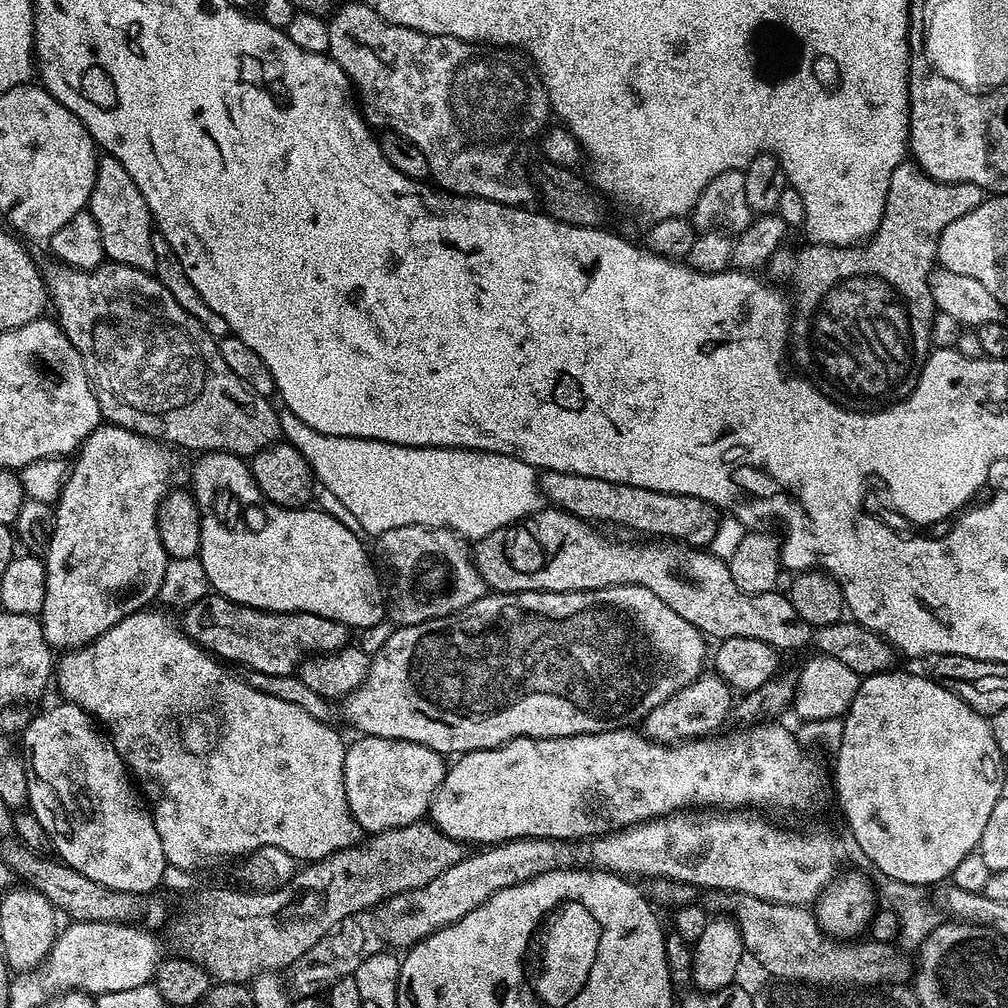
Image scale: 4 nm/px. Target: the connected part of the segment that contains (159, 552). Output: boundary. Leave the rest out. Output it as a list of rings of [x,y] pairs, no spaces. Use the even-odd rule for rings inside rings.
[[[107,422],[101,423],[100,427],[95,428],[85,438],[78,455],[71,461],[73,464],[70,464],[70,467],[67,469],[64,485],[60,488],[60,496],[54,505],[54,519],[50,525],[50,535],[46,551],[42,556],[44,573],[46,574],[46,594],[44,595],[44,604],[38,613],[38,619],[42,626],[42,634],[53,650],[84,648],[91,640],[97,640],[106,630],[110,630],[110,626],[122,622],[122,618],[126,618],[132,612],[147,609],[151,605],[148,603],[151,600],[155,601],[159,597],[160,587],[162,586],[162,574],[166,572],[166,566],[170,557],[162,546],[162,538],[158,534],[156,515],[160,509],[161,500],[168,495],[173,487],[172,471],[180,464],[180,460],[175,454],[177,455],[169,445],[159,440],[149,440],[147,436],[140,436],[137,432],[131,432],[122,426]]]

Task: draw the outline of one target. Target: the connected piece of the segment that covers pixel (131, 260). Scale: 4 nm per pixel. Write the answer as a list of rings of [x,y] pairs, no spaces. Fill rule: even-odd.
[[[104,154],[96,161],[96,177],[86,211],[94,218],[94,222],[98,222],[104,254],[111,263],[155,273],[156,259],[152,241],[154,225],[146,198],[142,198],[142,190],[134,186],[134,178],[126,174],[126,166],[122,166],[122,162],[113,156]]]

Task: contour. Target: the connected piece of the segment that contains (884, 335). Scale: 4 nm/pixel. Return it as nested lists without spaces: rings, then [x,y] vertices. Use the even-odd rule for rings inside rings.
[[[905,162],[890,174],[888,201],[880,229],[867,242],[850,248],[832,248],[829,244],[812,242],[800,253],[791,252],[788,246],[779,247],[772,256],[770,269],[776,276],[785,276],[796,292],[792,356],[802,367],[799,369],[824,380],[840,380],[848,399],[845,401],[852,406],[884,406],[907,398],[934,344],[932,317],[937,310],[930,294],[928,275],[937,263],[938,238],[954,218],[962,218],[962,214],[977,208],[981,199],[982,189],[978,186],[938,184],[916,163]]]

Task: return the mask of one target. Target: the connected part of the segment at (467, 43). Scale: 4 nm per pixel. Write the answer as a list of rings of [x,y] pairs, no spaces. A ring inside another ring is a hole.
[[[356,2],[356,4],[344,4],[335,9],[331,13],[330,19],[328,20],[328,30],[330,32],[330,46],[328,47],[327,55],[331,56],[332,61],[348,76],[349,80],[352,82],[352,87],[354,89],[355,95],[358,97],[358,108],[362,113],[365,120],[368,121],[369,125],[376,130],[387,130],[390,132],[397,132],[402,134],[406,138],[410,138],[410,142],[414,142],[414,146],[418,146],[418,150],[422,150],[422,154],[426,154],[428,159],[428,171],[430,173],[431,179],[435,181],[437,185],[445,192],[453,192],[455,196],[477,196],[483,200],[493,200],[499,204],[511,204],[513,206],[528,206],[531,205],[531,200],[533,196],[534,200],[534,180],[528,177],[528,151],[532,148],[532,143],[539,141],[541,139],[542,133],[549,127],[550,121],[548,121],[548,116],[550,117],[550,105],[548,102],[548,92],[544,88],[544,83],[540,80],[540,73],[536,71],[531,60],[524,55],[523,52],[519,50],[505,50],[500,46],[485,46],[479,42],[473,42],[470,40],[459,40],[453,36],[435,36],[434,34],[426,34],[425,32],[419,32],[413,28],[407,28],[401,24],[390,24],[388,21],[384,20],[378,15],[374,10],[370,10],[370,6],[366,6],[362,2]]]

